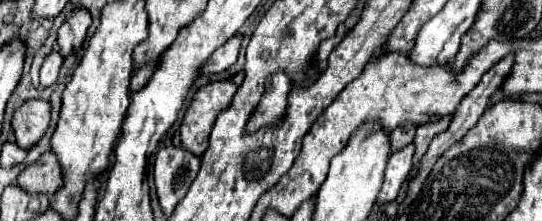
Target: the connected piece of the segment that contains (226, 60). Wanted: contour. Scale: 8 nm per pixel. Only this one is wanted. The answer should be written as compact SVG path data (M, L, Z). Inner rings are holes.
M232 38L228 40L224 46L220 46L204 64L202 64L202 74L206 72L224 72L226 68L230 68L236 58L238 58L238 50L240 50L240 38Z

